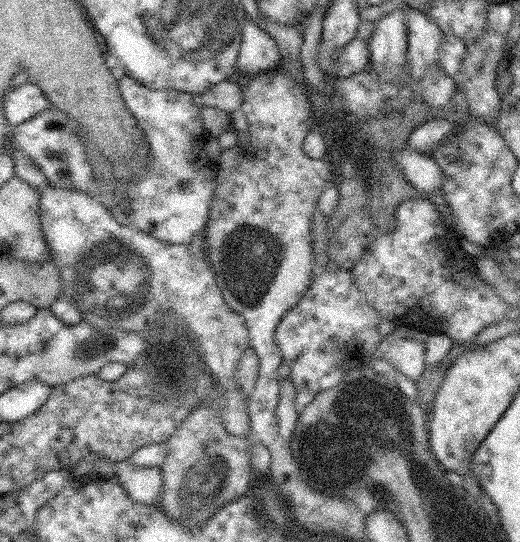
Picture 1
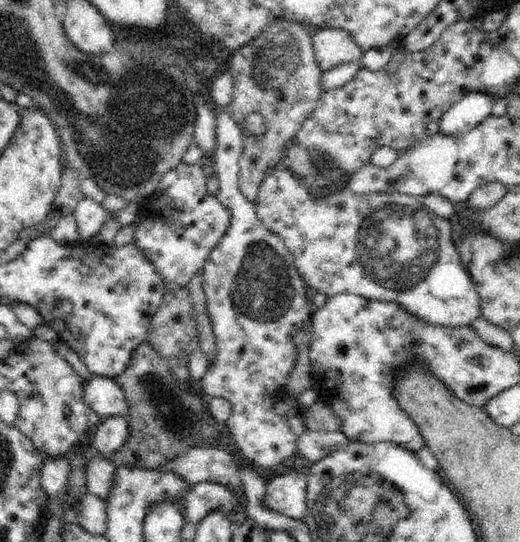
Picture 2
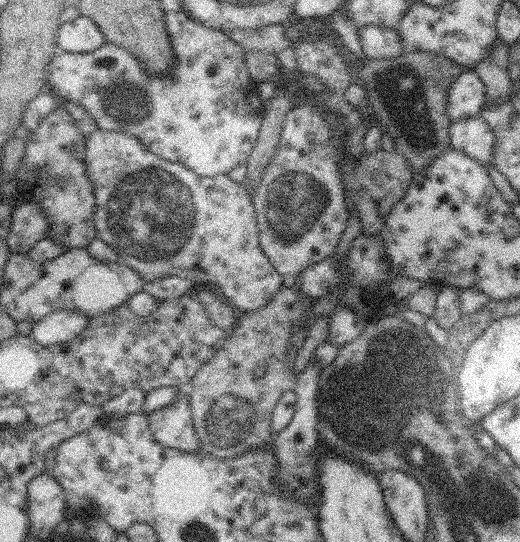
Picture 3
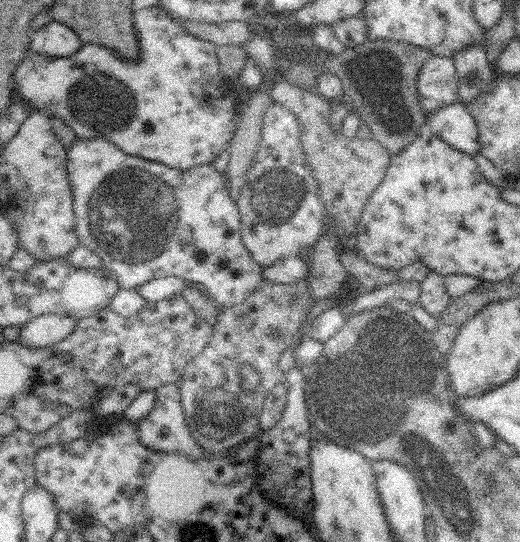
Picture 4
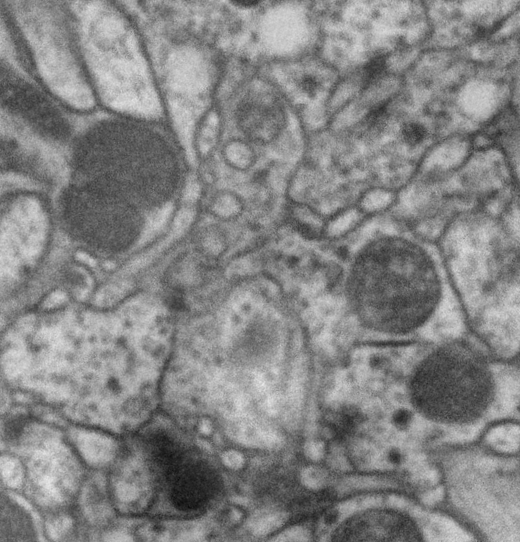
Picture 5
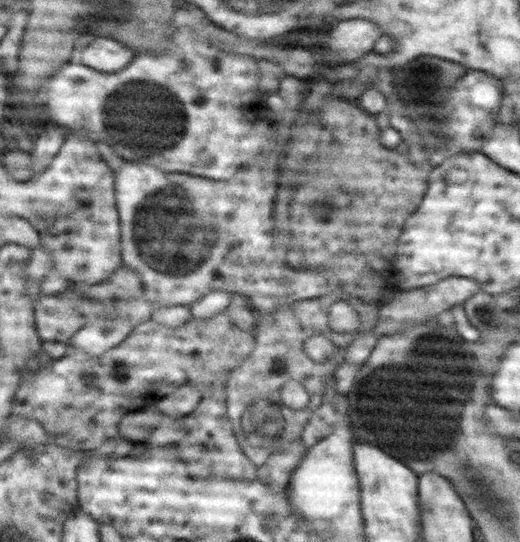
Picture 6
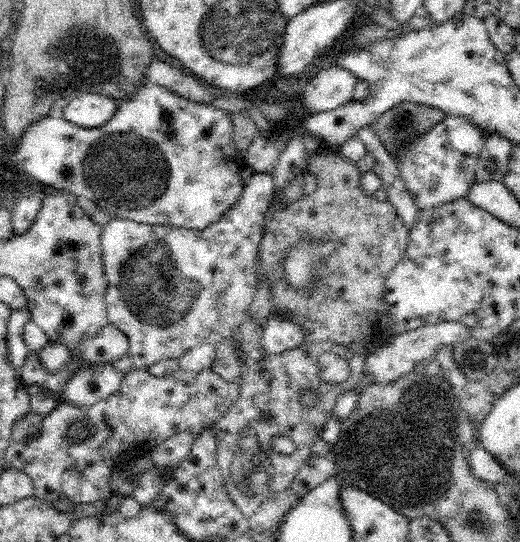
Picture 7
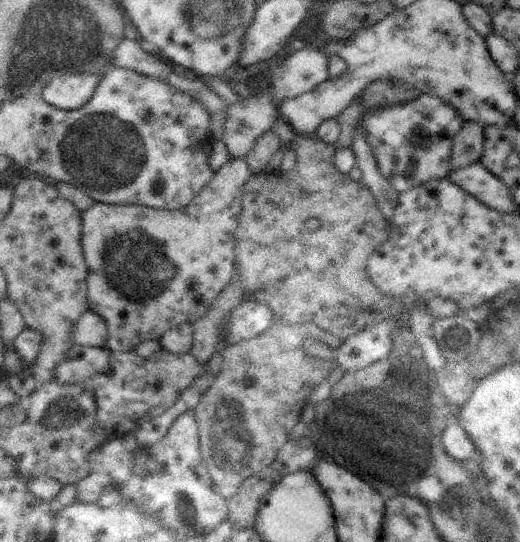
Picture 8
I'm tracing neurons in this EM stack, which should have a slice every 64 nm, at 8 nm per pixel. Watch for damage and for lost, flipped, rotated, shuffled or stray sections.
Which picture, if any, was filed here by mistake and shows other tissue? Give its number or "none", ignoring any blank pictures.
none

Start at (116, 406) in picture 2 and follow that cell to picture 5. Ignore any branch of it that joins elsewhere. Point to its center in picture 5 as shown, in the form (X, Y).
(95, 448)

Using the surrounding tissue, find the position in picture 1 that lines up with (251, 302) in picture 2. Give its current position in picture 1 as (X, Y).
(265, 247)

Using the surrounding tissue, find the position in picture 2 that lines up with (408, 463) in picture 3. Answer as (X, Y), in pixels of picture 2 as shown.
(93, 59)

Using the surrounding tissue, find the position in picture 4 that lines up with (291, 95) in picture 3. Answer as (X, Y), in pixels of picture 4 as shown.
(267, 88)

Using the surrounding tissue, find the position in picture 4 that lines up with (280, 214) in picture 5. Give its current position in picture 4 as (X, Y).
(223, 312)

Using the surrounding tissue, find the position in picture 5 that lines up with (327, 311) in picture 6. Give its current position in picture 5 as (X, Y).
(227, 243)

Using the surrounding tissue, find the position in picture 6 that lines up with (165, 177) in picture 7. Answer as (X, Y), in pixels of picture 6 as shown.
(182, 125)

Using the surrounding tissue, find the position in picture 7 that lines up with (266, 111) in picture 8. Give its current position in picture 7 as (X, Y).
(289, 131)

